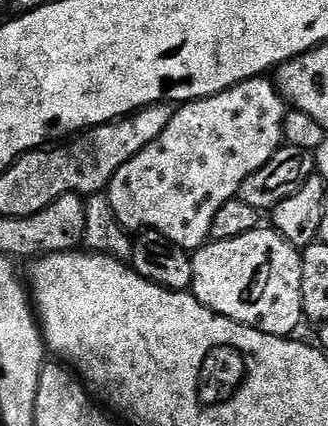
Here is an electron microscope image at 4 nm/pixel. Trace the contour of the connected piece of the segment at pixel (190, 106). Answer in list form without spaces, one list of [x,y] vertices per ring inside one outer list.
[[[249,77],[244,83],[233,83],[229,89],[216,91],[213,97],[184,102],[176,110],[175,116],[169,121],[169,125],[165,127],[165,131],[161,133],[159,139],[153,140],[149,146],[141,149],[127,164],[121,165],[115,175],[113,175],[105,194],[107,200],[111,203],[111,208],[117,217],[117,221],[127,228],[128,232],[156,231],[164,235],[170,243],[174,243],[176,247],[182,247],[188,253],[198,251],[204,243],[208,242],[211,226],[213,225],[213,217],[217,217],[217,209],[221,209],[221,205],[225,205],[225,201],[236,198],[239,194],[239,187],[245,181],[245,177],[249,177],[249,173],[257,173],[257,169],[261,169],[261,165],[265,165],[265,161],[269,161],[269,157],[273,157],[273,153],[277,153],[279,148],[284,146],[283,125],[288,114],[288,104],[283,96],[280,95],[279,88],[267,77]]]

